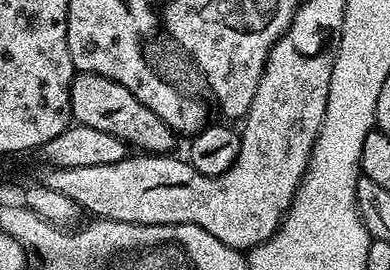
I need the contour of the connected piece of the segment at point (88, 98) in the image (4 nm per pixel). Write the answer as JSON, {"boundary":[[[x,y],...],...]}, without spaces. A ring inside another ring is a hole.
{"boundary":[[[75,73],[74,82],[70,85],[70,116],[77,125],[97,128],[99,132],[108,132],[125,142],[127,147],[148,154],[170,154],[173,151],[176,135],[156,112],[144,108],[124,84],[108,80],[99,74]]]}

